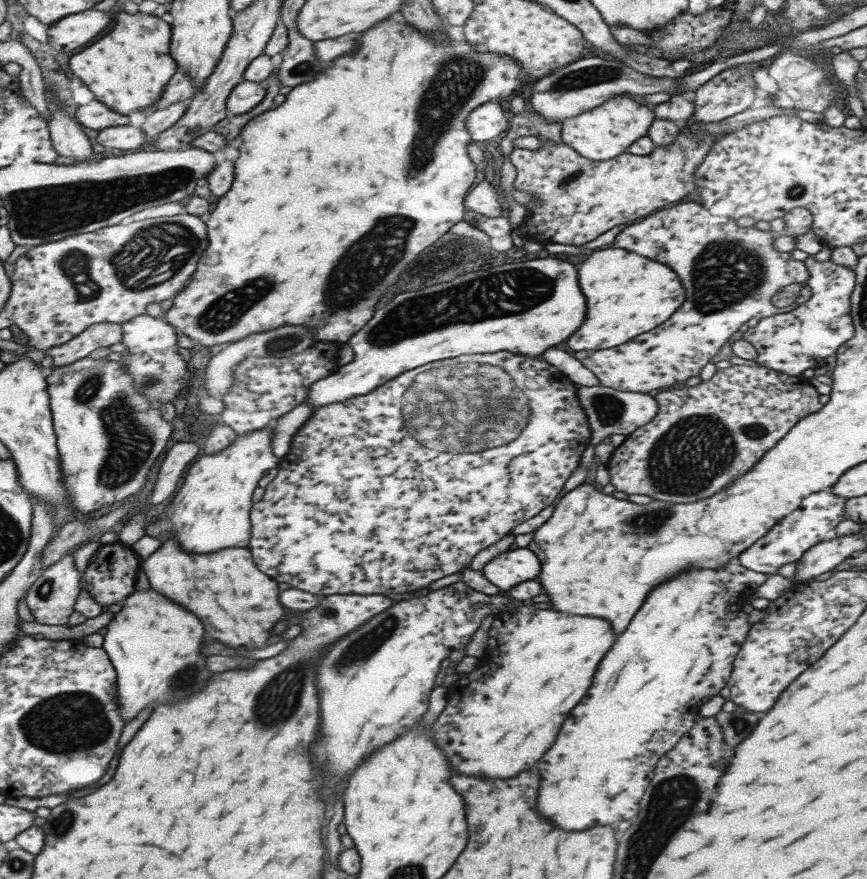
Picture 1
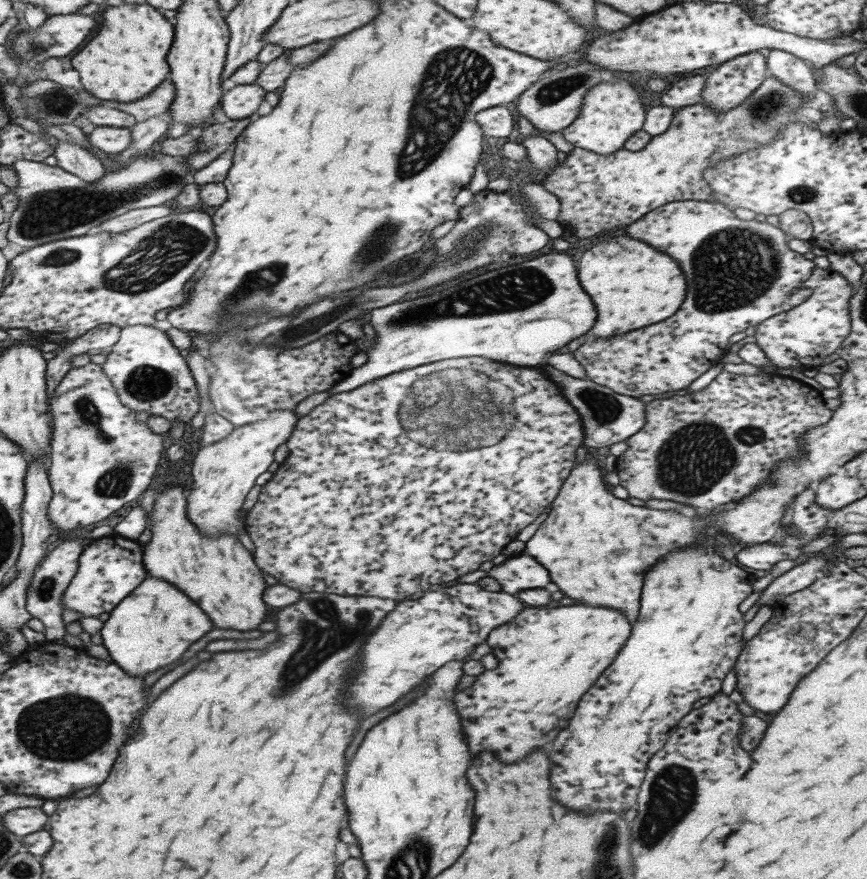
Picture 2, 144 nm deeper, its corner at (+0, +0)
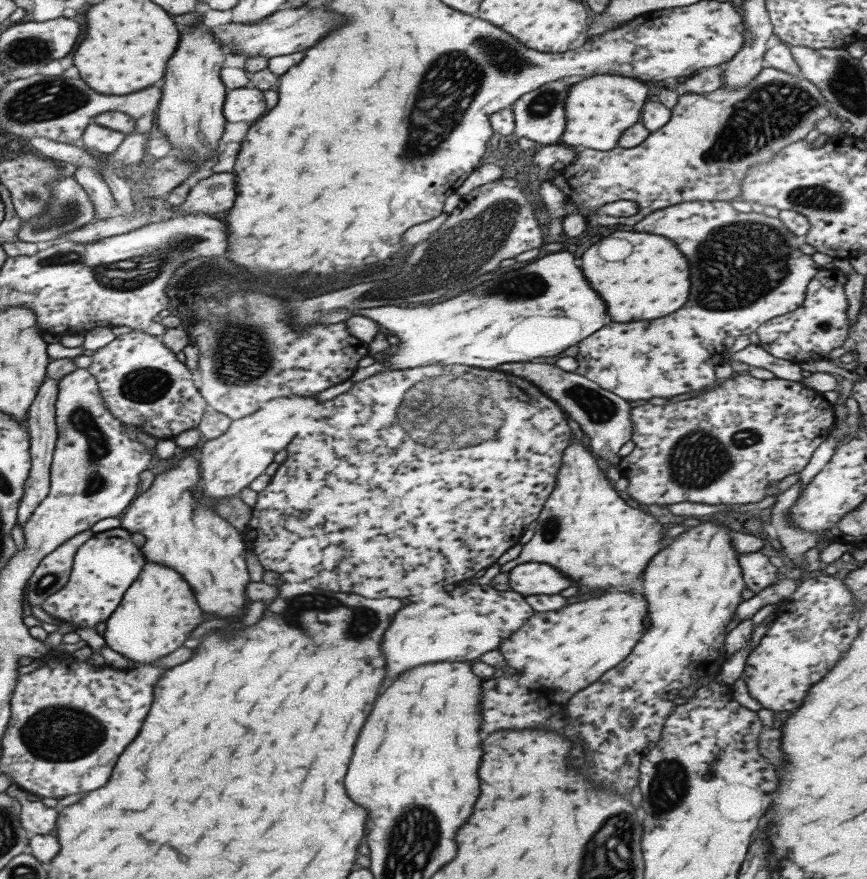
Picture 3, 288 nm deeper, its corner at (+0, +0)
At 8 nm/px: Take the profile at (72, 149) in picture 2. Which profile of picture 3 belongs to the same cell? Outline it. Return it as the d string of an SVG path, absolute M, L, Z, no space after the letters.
M75 166L75 180L79 180L79 184L85 188L85 192L89 194L89 200L93 204L93 212L97 214L95 220L103 220L113 216L117 210L113 208L113 198L111 198L111 190L109 186L103 182L101 174L97 170L85 168L85 166Z

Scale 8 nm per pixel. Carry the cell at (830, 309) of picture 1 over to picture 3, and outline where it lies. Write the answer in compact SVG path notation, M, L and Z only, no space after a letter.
M819 270L805 294L805 302L787 314L775 316L767 322L763 322L755 334L759 338L759 346L767 350L773 358L789 360L793 364L803 364L803 362L813 362L817 358L827 358L829 352L837 350L843 346L845 338L849 336L849 318L847 318L847 308L849 302L845 298L845 282L847 276L841 270Z

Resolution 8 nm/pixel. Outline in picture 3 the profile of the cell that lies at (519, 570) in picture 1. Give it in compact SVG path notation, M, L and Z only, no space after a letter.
M523 562L507 572L509 588L517 594L557 594L567 588L569 582L557 574L555 568L539 562Z

